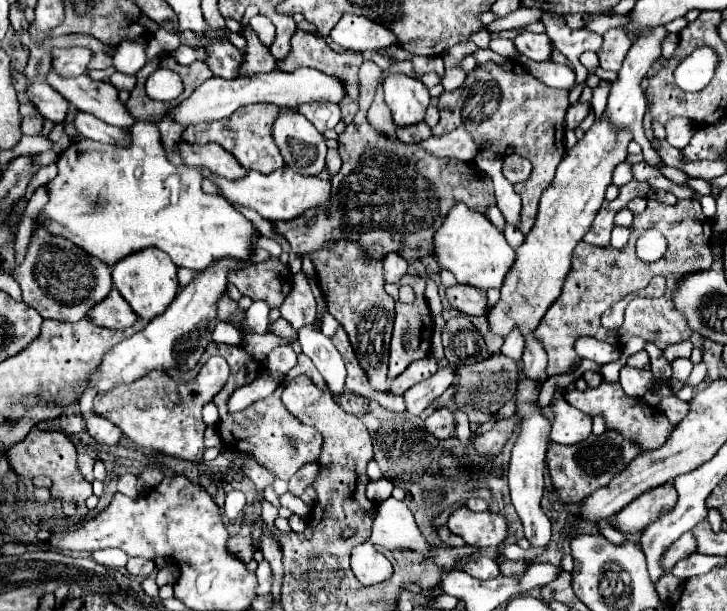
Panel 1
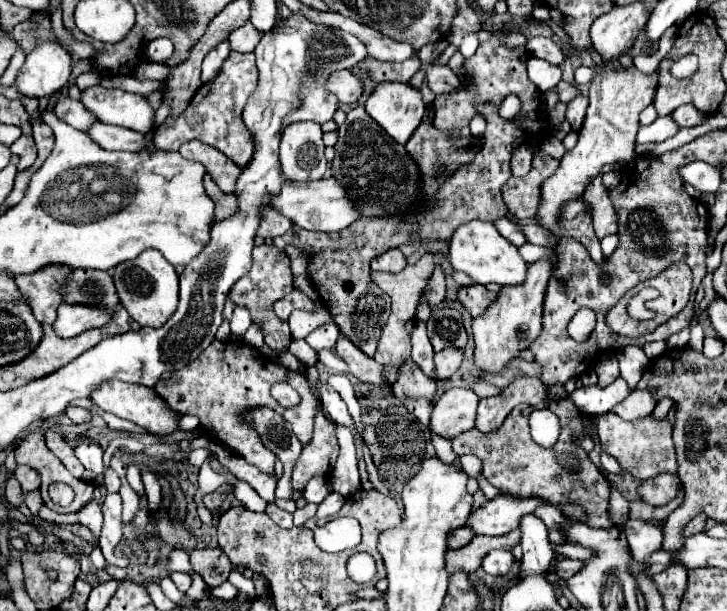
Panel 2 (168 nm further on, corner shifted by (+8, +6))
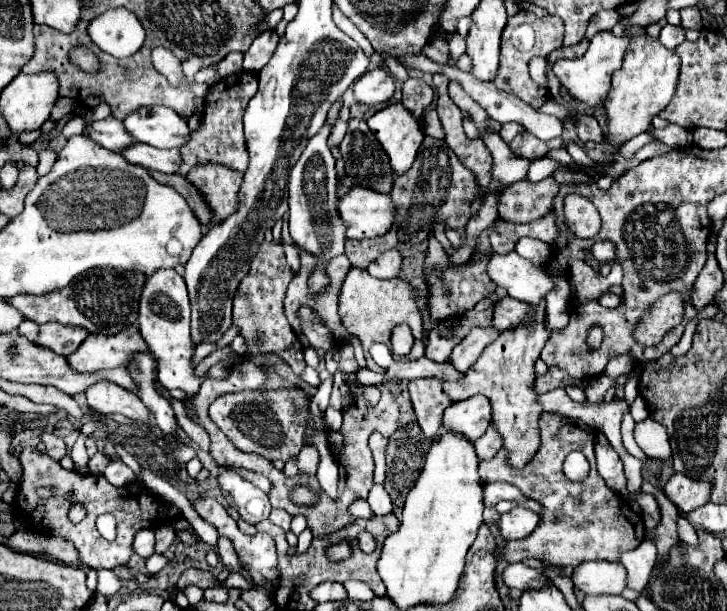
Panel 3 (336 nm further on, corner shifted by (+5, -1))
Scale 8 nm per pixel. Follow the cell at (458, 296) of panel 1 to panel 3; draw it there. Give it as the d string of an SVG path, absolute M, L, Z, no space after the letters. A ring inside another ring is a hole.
M501 298L493 304L493 326L499 330L507 330L513 328L515 324L521 324L529 318L531 306L525 302L519 302L515 298Z

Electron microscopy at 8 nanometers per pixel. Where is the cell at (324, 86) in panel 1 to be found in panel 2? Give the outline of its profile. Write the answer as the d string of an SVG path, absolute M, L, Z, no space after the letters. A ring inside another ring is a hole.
M336 71L332 73L326 89L336 93L340 103L354 103L364 93L364 79L352 71Z

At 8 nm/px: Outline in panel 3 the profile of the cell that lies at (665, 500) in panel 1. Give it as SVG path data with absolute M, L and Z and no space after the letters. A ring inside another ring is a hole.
M677 472L663 486L663 494L677 506L679 512L691 512L691 510L707 504L709 490L711 490L709 484L691 480Z

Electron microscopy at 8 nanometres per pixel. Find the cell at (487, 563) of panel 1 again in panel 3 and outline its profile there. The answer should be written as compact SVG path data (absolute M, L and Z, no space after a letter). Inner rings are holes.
M517 562L517 564L509 564L503 574L501 574L503 582L509 586L509 588L517 588L517 590L523 590L523 588L537 588L539 586L539 574L525 566L523 562Z

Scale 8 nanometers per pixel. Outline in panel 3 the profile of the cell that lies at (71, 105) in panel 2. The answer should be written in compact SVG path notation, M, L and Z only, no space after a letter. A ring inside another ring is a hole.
M109 116L109 118L103 118L103 120L91 120L87 126L87 136L101 144L103 148L107 150L113 150L113 152L119 152L119 148L125 148L127 144L135 142L131 140L131 136L127 136L127 130L123 128L121 120Z

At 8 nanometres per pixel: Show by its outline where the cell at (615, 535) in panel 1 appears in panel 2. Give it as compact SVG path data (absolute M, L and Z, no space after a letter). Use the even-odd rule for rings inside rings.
M498 495L496 499L486 501L486 505L480 509L472 511L468 527L474 529L476 535L506 535L520 525L520 517L532 513L538 505L542 505L540 499L516 499L510 495Z

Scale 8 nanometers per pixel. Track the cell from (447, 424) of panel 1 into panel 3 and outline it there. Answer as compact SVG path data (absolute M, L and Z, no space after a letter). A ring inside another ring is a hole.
M477 394L461 402L453 402L443 412L443 430L463 434L471 444L481 438L491 424L491 402Z

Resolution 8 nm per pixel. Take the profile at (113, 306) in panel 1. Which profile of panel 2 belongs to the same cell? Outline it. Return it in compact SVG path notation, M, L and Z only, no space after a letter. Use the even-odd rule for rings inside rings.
M62 303L58 309L58 317L52 323L56 333L64 339L76 337L88 329L102 327L110 321L110 315L88 305L66 305Z

